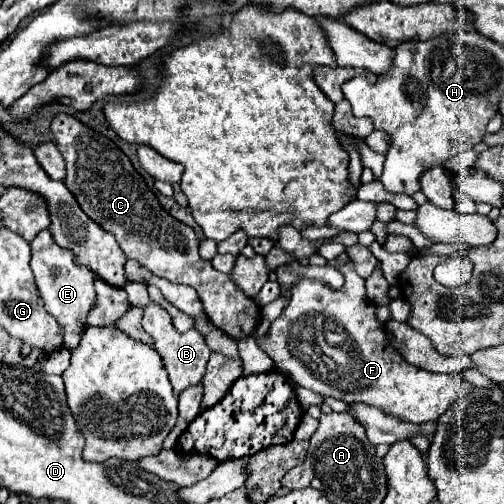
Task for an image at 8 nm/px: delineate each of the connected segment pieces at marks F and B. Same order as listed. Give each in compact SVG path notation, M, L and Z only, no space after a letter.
M349 260L345 264L335 264L335 268L345 276L345 284L341 290L333 290L321 280L297 280L291 289L291 300L287 308L283 308L281 316L277 318L277 330L269 330L263 338L257 338L259 348L269 354L279 372L287 372L295 384L317 394L339 398L347 404L361 402L367 406L375 406L387 414L401 416L403 420L415 424L437 420L443 412L447 412L451 406L455 406L463 396L471 392L473 384L467 382L463 372L437 374L409 364L391 346L385 334L385 324L377 320L375 304L367 298L365 280L355 272L353 262Z
M129 282L125 292L129 294L129 300L131 304L139 306L143 310L143 318L141 318L141 326L143 330L153 336L155 340L155 346L157 346L157 352L159 356L163 358L163 366L169 374L169 382L173 386L173 392L175 394L181 394L183 388L191 386L191 384L197 384L201 378L203 378L203 372L205 372L205 366L207 366L207 360L211 356L211 348L207 346L205 342L205 336L199 332L199 330L189 330L185 334L179 334L173 324L171 324L171 316L155 302L151 302L149 294L147 294L147 286L145 284L139 284L139 282Z

